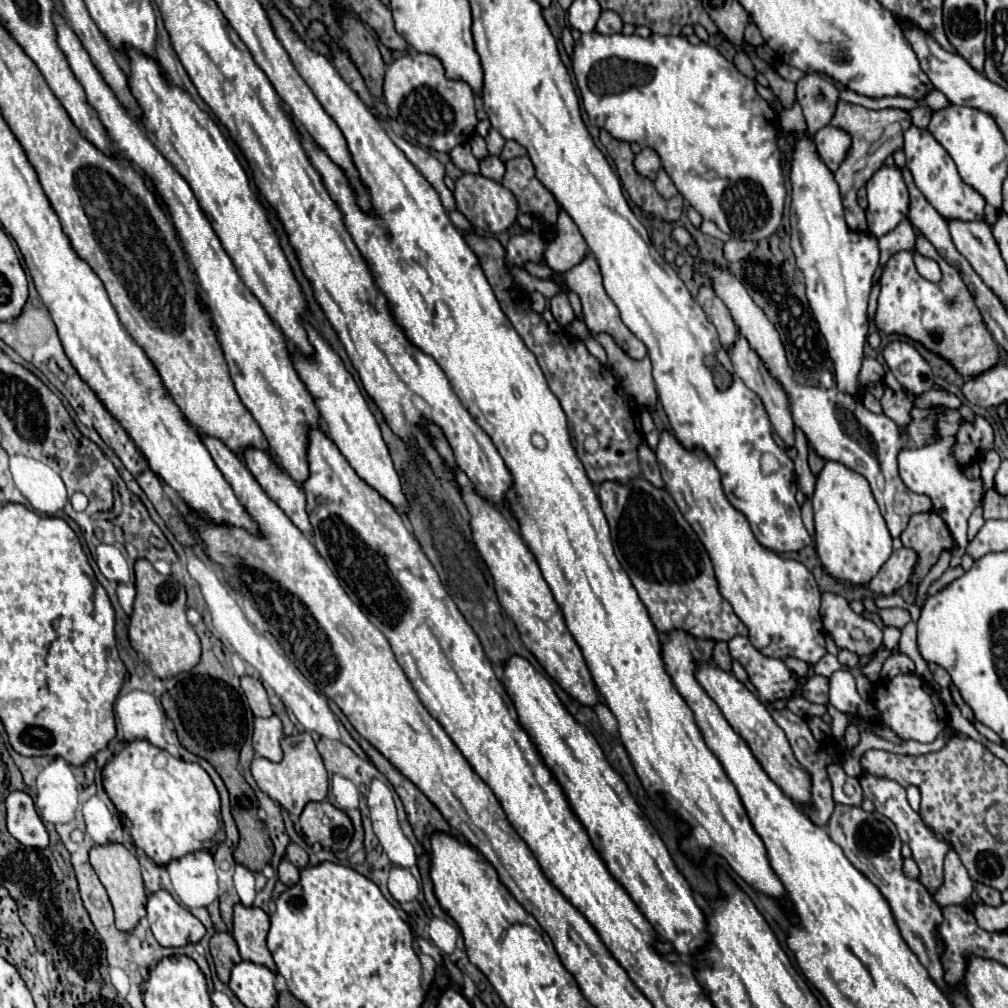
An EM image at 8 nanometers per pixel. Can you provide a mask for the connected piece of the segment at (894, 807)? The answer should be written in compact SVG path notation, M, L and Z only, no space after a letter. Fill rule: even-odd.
M862 773L860 775L860 785L864 789L864 795L874 803L876 811L886 815L888 819L892 819L892 823L896 825L898 833L900 833L900 839L912 849L912 855L914 855L914 861L918 863L920 867L920 883L930 891L934 893L942 881L944 855L952 849L952 845L944 839L940 839L934 831L930 831L922 817L908 805L908 799L906 799L906 789L902 785L898 785L896 781L890 781L890 779L880 779L880 777L874 777L874 775L868 775L868 773Z

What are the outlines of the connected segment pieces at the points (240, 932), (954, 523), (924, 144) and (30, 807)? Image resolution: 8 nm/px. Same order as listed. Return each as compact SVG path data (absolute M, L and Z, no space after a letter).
M234 907L234 939L240 947L244 961L264 965L270 971L276 971L276 963L266 947L266 935L270 929L270 917L258 907Z
M948 409L944 413L938 415L938 423L936 429L942 435L942 439L926 445L924 449L904 449L898 455L898 463L900 463L900 477L904 481L904 485L914 491L914 493L924 493L932 499L934 509L940 511L944 509L944 513L940 513L940 517L944 519L944 523L948 525L956 547L952 549L952 555L962 557L964 549L966 549L966 525L968 525L968 517L974 511L974 507L982 501L982 481L970 481L964 477L962 469L958 467L954 455L952 455L952 445L954 445L954 435L958 431L958 423L960 423L960 411L956 409Z
M910 127L904 133L904 153L906 153L906 167L910 169L916 187L928 199L928 203L946 219L946 221L982 221L984 219L984 197L972 189L972 185L964 183L958 175L958 169L948 155L948 151L930 135L928 129Z
M14 791L6 799L8 831L14 839L28 847L46 847L48 833L40 821L34 801L24 791Z

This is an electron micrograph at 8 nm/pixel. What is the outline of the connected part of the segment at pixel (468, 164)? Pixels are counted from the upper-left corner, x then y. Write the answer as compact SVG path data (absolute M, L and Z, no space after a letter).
M464 143L464 145L458 145L450 151L450 157L452 157L452 163L464 171L464 173L478 173L478 159L472 155L470 151L470 145Z

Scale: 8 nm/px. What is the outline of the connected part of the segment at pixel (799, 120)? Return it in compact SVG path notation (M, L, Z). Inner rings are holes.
M797 101L790 109L784 109L784 111L782 111L780 123L782 123L782 129L784 129L786 133L804 132L807 129L802 109Z

